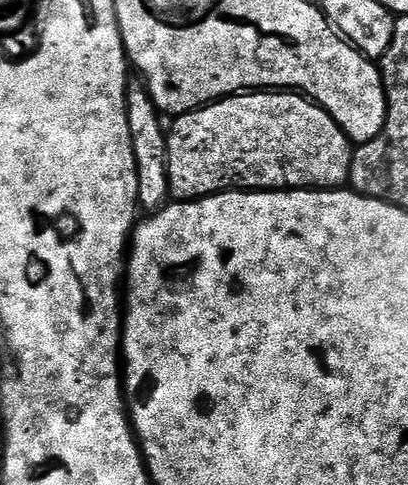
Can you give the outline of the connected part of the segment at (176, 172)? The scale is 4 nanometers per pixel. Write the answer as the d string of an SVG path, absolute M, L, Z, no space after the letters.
M243 91L233 97L223 97L220 101L211 101L209 105L203 105L201 109L193 109L191 113L179 113L173 118L174 126L169 126L166 134L166 142L168 143L168 179L170 180L171 198L180 201L197 201L200 197L212 197L215 193L224 193L227 191L285 191L287 189L337 189L345 186L350 179L350 159L352 156L352 142L347 137L344 130L336 124L330 114L322 108L321 105L311 101L309 97L297 91Z

